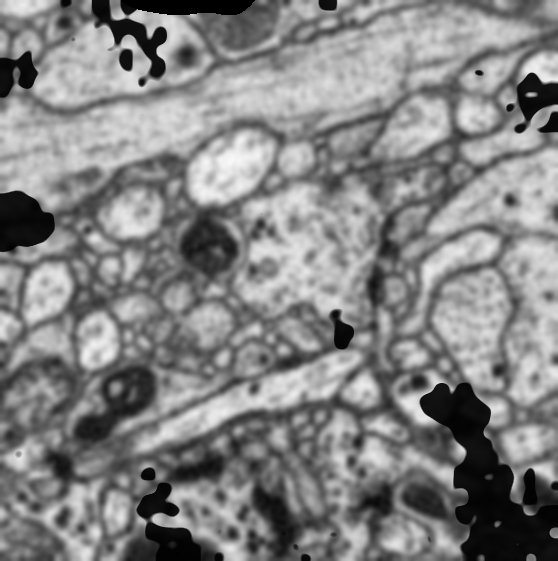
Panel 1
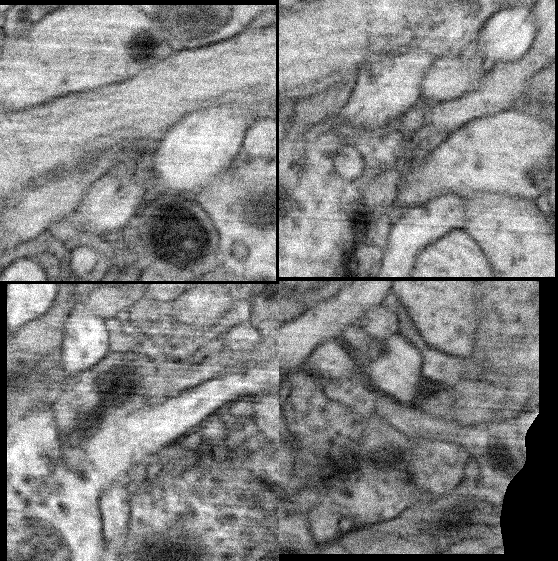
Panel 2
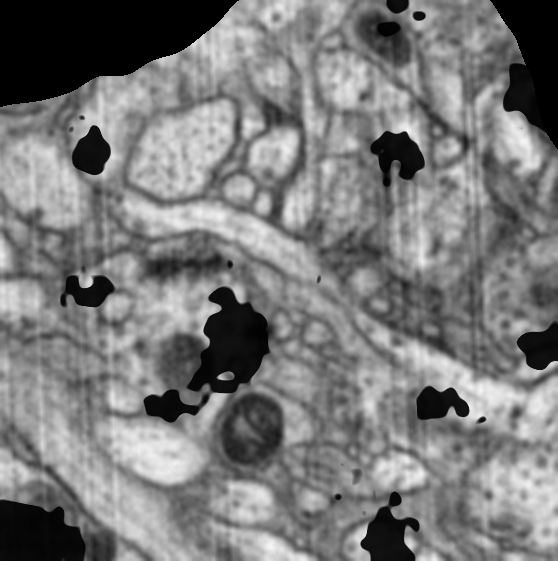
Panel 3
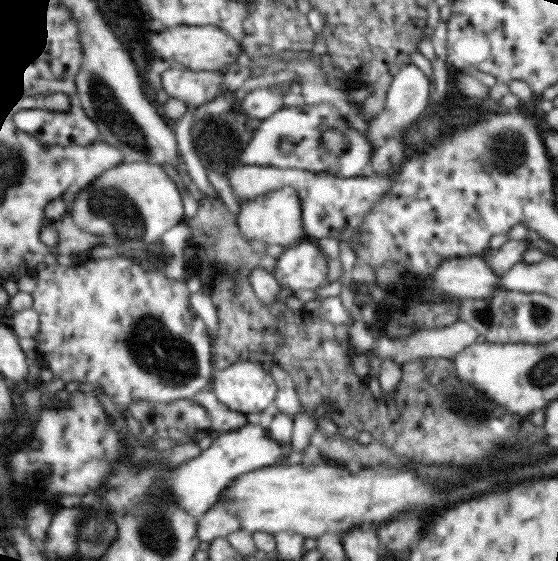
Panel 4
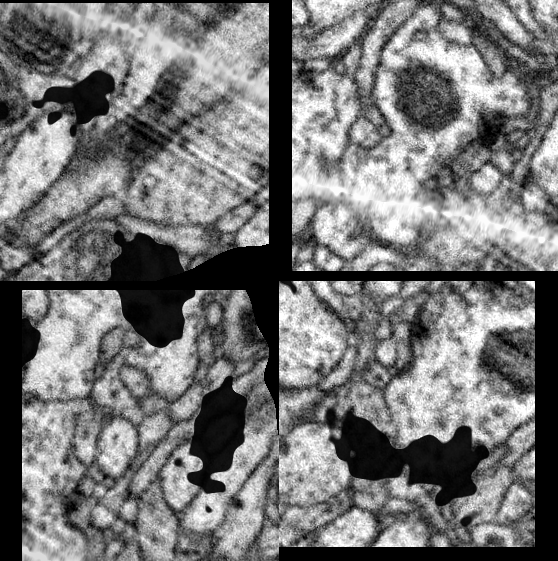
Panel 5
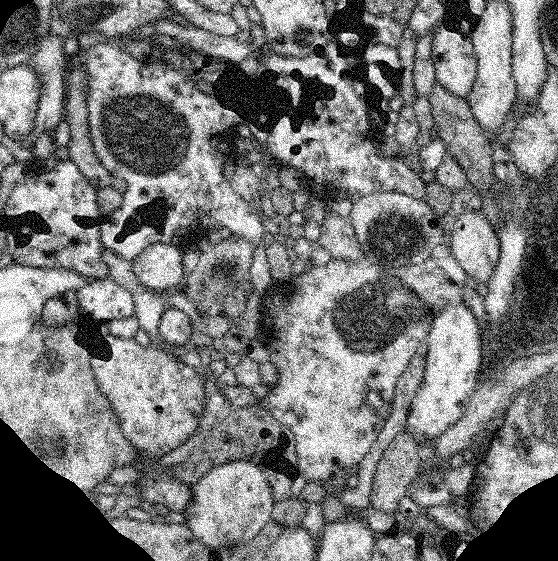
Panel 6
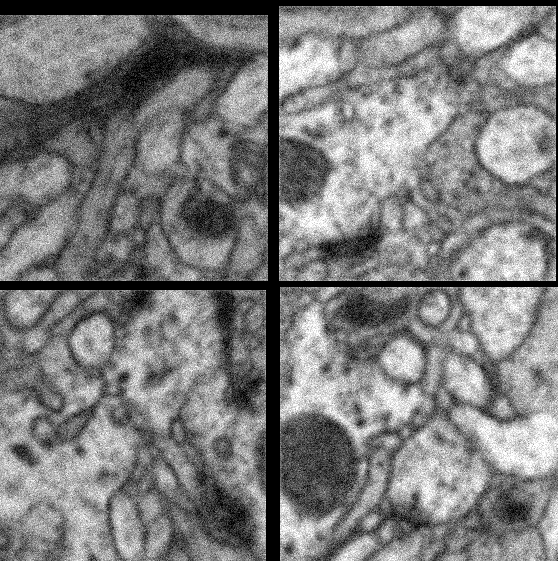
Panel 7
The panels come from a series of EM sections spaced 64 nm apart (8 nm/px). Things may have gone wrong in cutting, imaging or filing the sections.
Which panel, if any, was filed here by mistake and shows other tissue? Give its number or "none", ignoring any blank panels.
4

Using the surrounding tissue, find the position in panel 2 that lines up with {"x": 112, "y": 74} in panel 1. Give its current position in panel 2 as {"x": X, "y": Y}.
{"x": 74, "y": 69}

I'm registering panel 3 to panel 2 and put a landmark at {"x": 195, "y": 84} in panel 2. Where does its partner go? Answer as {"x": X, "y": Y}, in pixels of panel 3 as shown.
{"x": 108, "y": 483}

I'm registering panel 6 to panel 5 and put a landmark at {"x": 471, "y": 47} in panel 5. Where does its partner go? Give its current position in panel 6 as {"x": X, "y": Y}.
{"x": 162, "y": 72}

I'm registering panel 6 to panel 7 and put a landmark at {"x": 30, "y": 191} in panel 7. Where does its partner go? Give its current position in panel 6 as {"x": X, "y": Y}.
{"x": 536, "y": 128}

